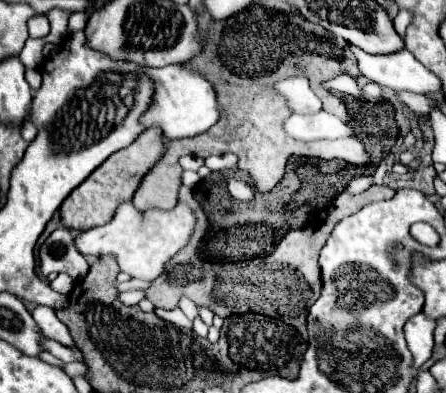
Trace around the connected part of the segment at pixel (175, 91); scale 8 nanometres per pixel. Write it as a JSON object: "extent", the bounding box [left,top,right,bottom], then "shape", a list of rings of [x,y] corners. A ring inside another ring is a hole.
{"extent":[141,64,217,140],"shape":[[[169,64],[165,68],[147,68],[149,76],[153,76],[153,82],[157,84],[157,96],[149,112],[141,118],[145,128],[159,126],[165,132],[167,140],[175,138],[187,138],[197,136],[201,132],[207,132],[217,120],[217,92],[213,84],[207,80],[205,74],[185,68],[185,64]]]}

